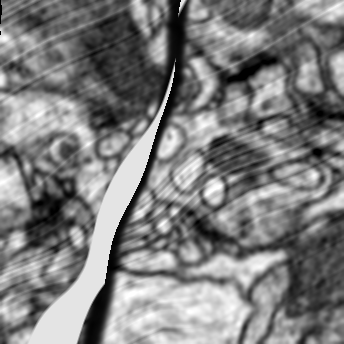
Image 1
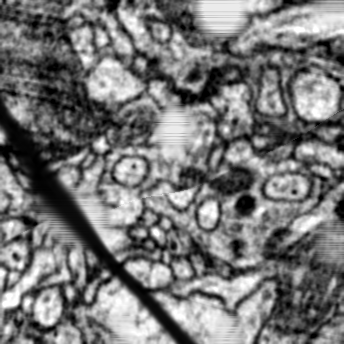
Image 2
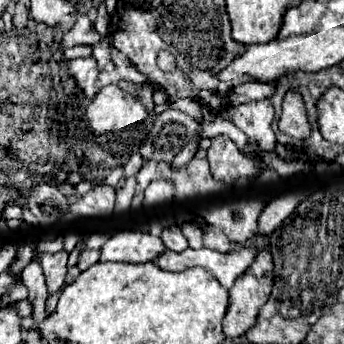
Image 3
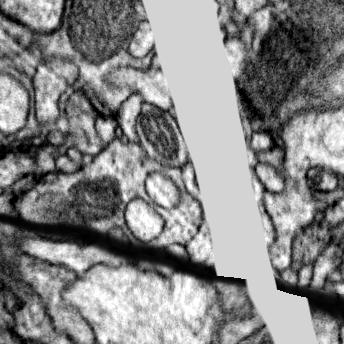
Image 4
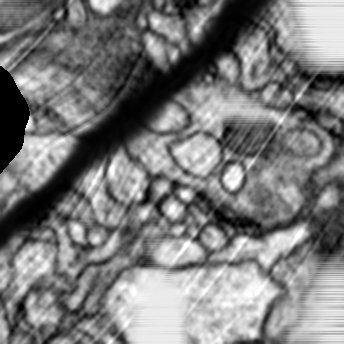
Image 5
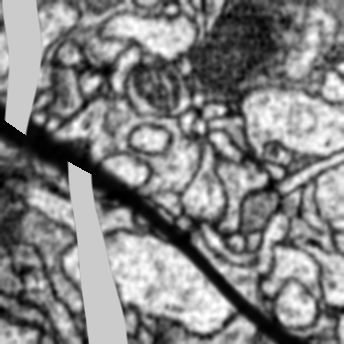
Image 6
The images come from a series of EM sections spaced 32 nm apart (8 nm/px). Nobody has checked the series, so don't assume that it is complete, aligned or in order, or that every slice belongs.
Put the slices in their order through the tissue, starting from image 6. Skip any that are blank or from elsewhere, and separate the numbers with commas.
6, 4, 5, 1, 2, 3

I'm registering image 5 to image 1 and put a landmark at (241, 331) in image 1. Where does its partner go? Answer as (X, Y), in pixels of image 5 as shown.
(265, 314)

